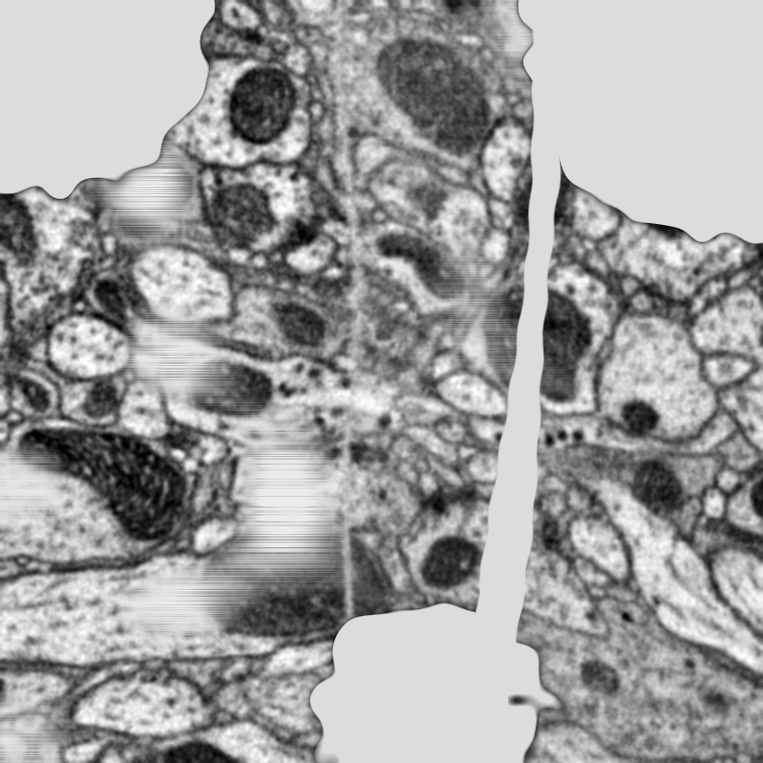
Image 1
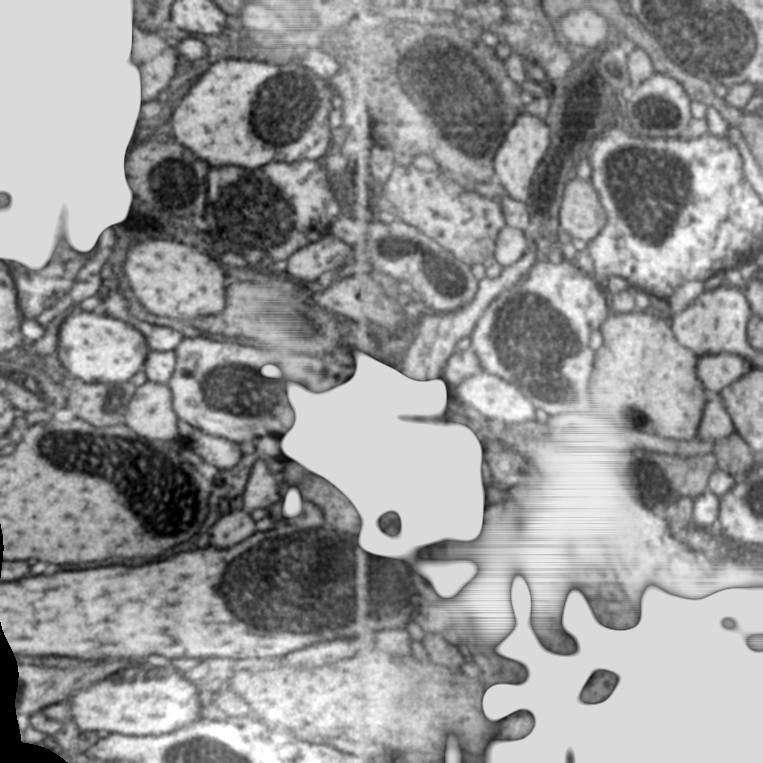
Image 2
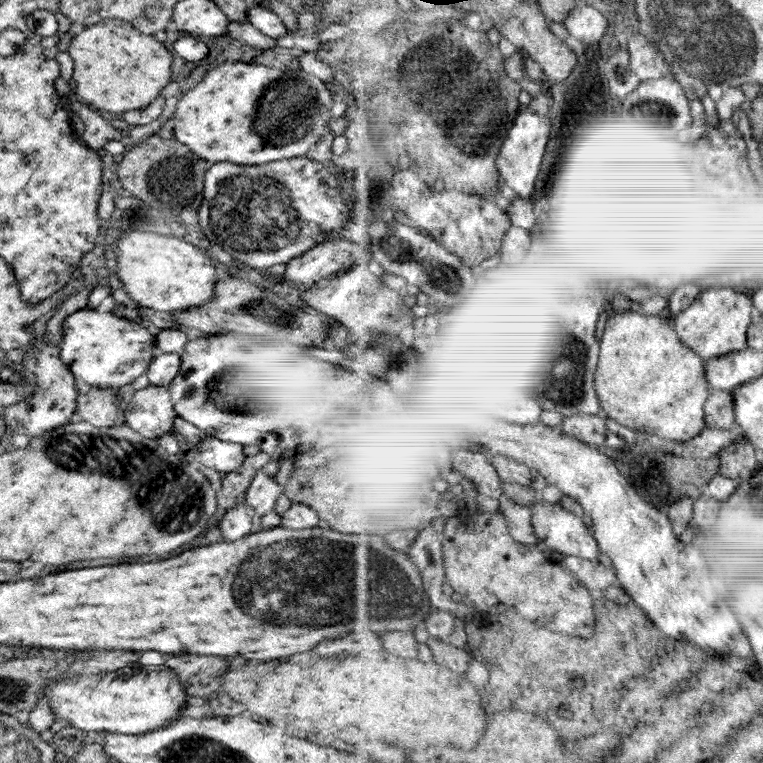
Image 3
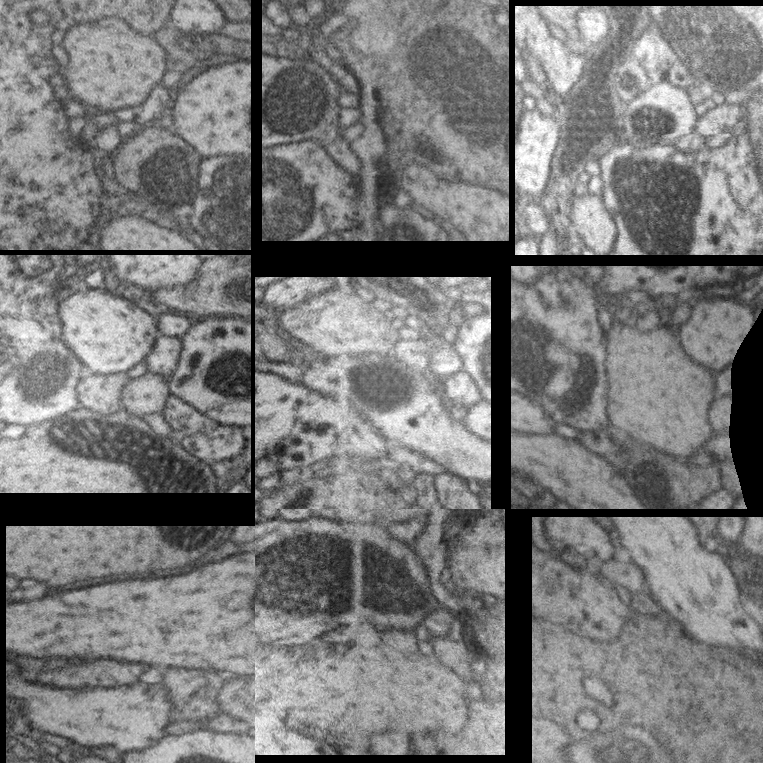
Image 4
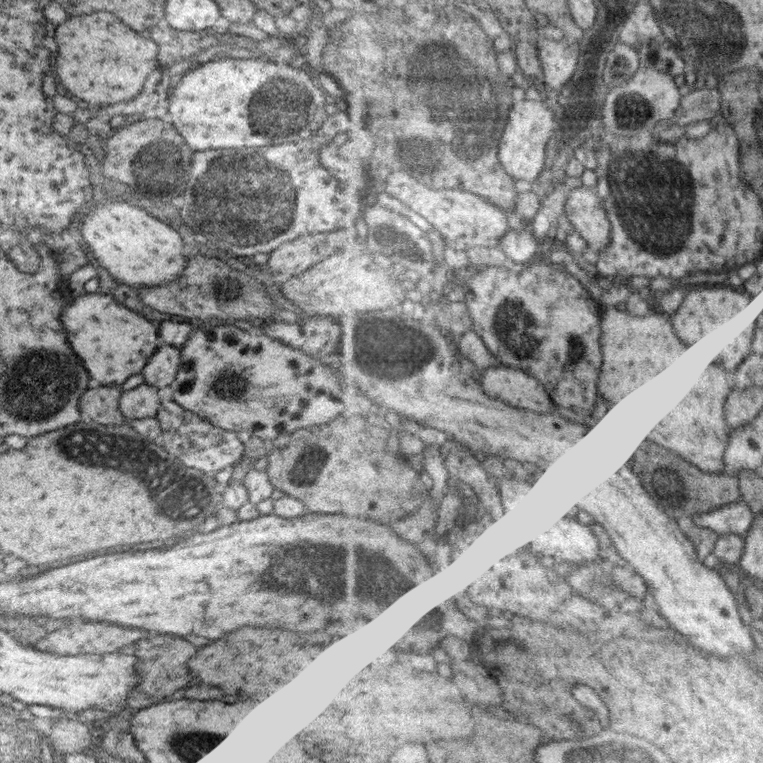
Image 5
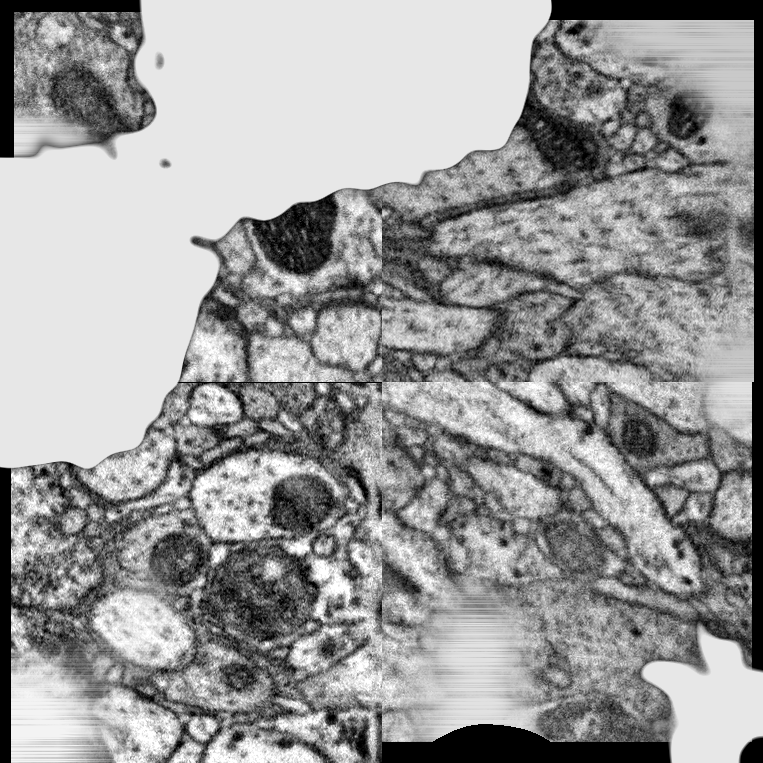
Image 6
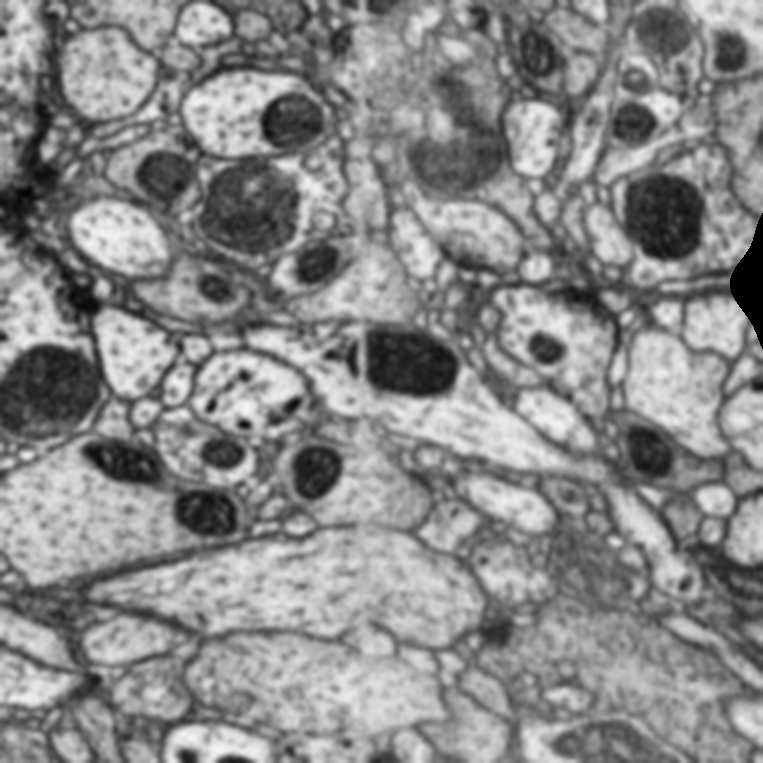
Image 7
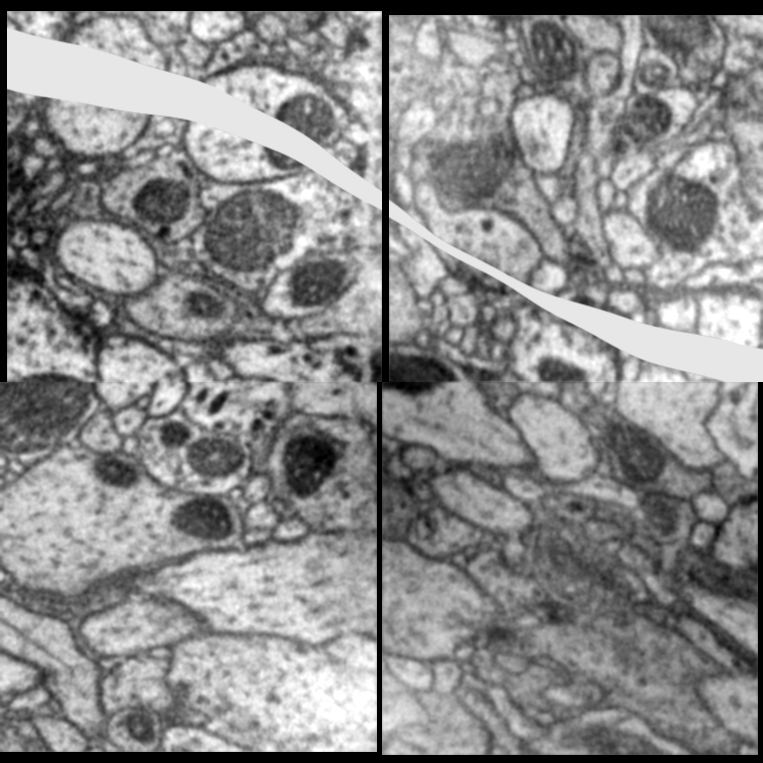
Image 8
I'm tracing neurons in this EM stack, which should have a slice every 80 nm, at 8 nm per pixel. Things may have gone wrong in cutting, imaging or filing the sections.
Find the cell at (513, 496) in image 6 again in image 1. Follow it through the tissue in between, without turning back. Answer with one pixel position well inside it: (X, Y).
(596, 538)

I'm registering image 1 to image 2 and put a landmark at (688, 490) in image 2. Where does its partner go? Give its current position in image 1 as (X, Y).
(696, 491)

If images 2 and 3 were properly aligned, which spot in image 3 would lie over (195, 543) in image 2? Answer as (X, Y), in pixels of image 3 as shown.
(195, 543)

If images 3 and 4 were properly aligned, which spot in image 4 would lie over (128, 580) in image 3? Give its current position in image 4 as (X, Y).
(133, 597)

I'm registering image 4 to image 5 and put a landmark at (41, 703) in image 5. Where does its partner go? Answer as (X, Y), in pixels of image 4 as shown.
(58, 734)

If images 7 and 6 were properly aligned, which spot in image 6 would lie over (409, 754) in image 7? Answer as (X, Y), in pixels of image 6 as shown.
(397, 733)

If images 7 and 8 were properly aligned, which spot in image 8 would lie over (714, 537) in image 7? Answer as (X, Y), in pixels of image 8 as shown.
(704, 538)

